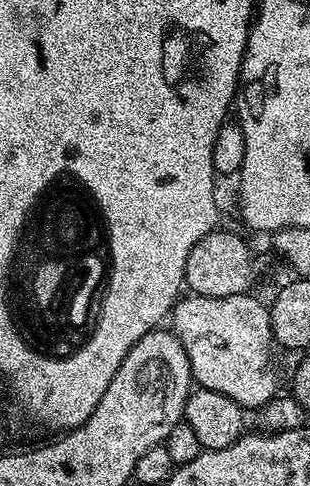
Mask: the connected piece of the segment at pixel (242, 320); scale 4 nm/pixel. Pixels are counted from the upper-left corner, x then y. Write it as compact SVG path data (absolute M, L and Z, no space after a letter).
M252 293L226 298L189 294L171 311L171 329L179 344L183 344L183 352L187 352L194 383L200 389L231 396L235 404L249 412L260 411L267 400L279 393L269 307L253 297Z

